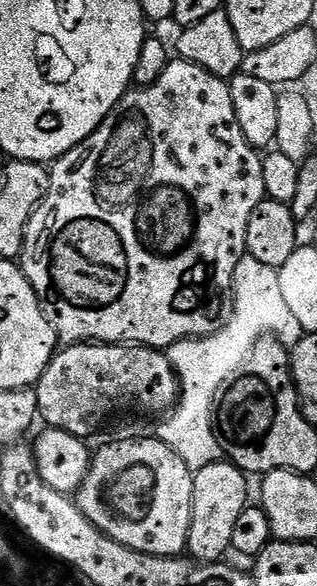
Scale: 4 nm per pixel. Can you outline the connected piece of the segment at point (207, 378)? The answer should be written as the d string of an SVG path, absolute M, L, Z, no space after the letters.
M247 254L236 262L233 294L232 311L222 329L211 336L181 340L168 349L174 373L178 375L180 391L178 404L159 423L163 424L159 426L156 436L192 470L219 463L223 459L224 453L218 445L214 426L215 404L221 387L246 367L253 348L262 336L283 334L294 324L292 310L288 310L284 294L280 291L278 269L264 266L264 262L257 258Z

